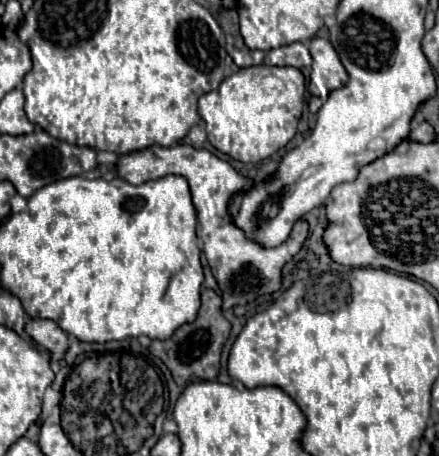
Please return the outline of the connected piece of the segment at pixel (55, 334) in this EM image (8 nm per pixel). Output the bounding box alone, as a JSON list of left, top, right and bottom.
[26,320,68,362]

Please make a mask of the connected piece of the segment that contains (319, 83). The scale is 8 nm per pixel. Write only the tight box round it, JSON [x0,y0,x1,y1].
[308,38,348,102]

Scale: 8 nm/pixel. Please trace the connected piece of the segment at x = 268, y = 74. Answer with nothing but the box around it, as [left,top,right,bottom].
[198,66,306,162]

